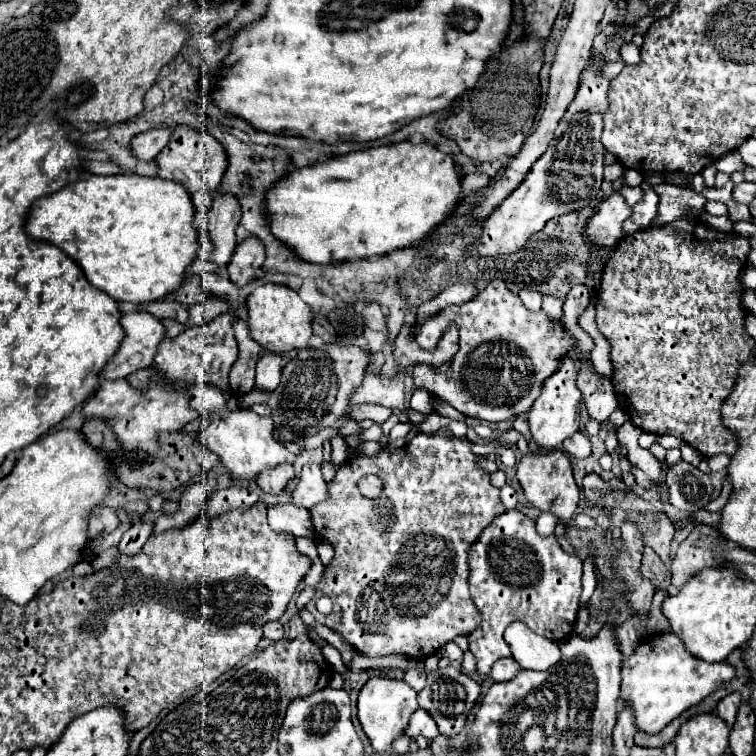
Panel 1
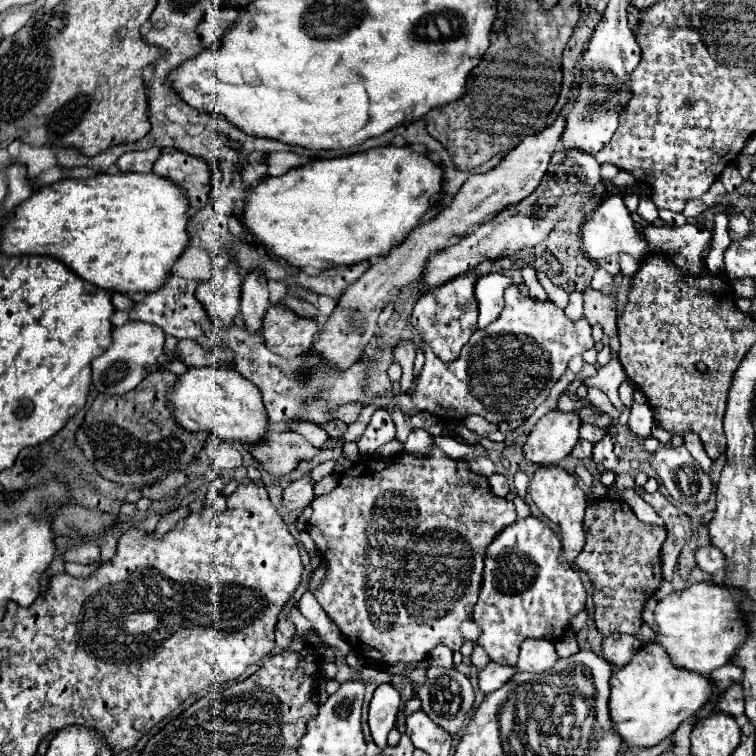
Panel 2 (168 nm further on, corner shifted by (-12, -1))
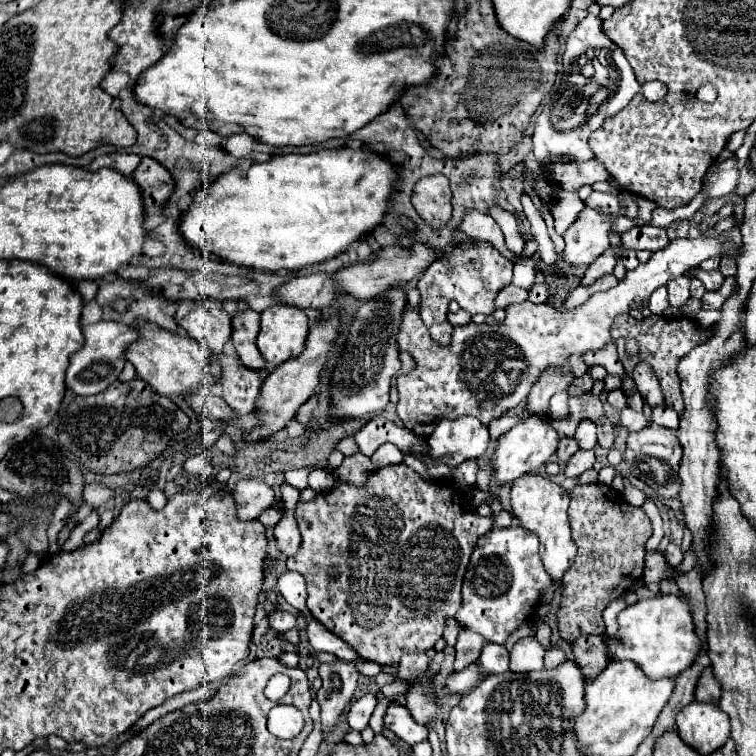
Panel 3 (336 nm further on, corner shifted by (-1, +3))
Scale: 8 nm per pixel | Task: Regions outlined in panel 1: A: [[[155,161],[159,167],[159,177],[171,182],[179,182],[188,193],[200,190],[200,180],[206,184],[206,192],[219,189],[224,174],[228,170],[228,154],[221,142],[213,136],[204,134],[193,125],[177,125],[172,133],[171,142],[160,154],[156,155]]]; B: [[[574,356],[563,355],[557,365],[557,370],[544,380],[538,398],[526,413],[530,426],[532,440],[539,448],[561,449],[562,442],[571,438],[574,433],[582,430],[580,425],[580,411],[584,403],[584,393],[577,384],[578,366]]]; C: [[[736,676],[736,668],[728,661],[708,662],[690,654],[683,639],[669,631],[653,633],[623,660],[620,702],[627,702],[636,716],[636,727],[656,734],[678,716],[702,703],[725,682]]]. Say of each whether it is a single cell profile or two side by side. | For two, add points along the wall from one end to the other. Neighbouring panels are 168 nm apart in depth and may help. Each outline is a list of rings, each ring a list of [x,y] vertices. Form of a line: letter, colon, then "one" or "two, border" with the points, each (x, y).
A: one
B: one
C: one

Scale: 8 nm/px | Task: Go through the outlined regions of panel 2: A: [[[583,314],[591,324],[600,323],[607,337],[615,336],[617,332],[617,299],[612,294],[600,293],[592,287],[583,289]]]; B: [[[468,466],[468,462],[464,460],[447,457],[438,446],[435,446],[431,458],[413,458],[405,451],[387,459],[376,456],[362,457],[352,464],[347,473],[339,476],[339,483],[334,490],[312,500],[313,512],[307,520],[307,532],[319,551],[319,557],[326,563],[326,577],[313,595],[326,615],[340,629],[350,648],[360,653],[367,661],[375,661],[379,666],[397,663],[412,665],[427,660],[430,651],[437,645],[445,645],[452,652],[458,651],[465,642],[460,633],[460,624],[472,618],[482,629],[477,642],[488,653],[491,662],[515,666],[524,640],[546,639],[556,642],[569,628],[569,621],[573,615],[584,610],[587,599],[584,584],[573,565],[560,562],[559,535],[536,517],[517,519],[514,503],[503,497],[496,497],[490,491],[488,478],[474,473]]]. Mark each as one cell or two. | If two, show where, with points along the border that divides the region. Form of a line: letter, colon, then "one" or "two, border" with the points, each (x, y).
A: one
B: two, border (517, 520), (506, 526), (485, 549), (481, 585), (476, 602), (472, 608), (472, 617)

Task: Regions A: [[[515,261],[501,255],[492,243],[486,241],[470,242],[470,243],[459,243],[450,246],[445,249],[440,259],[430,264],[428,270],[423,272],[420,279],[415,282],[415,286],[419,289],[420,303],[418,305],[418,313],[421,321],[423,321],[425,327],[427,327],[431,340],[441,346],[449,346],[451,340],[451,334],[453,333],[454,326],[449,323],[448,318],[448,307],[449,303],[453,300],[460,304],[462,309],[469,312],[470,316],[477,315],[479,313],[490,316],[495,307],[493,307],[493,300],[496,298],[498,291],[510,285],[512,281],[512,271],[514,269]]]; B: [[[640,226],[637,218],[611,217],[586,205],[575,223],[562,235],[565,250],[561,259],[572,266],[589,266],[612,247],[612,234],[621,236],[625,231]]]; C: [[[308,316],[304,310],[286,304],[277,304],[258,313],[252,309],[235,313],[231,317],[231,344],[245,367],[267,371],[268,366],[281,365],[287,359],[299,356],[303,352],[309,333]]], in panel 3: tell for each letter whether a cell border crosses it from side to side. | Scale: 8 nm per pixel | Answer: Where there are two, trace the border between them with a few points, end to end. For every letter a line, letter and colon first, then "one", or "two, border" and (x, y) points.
A: one
B: one
C: two, border (260, 314), (255, 342), (260, 355), (268, 365)

